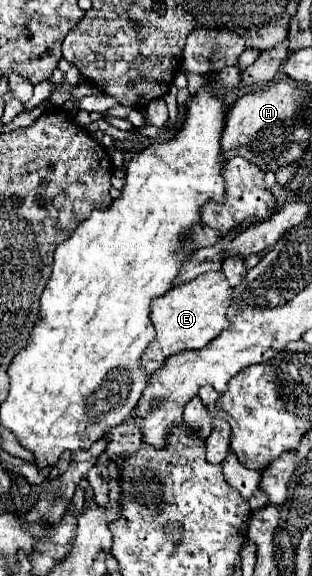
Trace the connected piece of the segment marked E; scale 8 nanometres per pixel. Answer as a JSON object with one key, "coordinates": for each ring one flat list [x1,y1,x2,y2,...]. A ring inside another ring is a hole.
{"coordinates":[[210,271,198,275,194,281,174,287,166,297,154,299,152,305,152,321,156,329,156,339,146,349,146,357,142,357,142,367,148,373,156,373,166,365,166,359,184,349,202,349,212,339,216,339,222,331,230,329,232,323,228,319,228,307,234,299,234,287,230,287,224,271]]}

